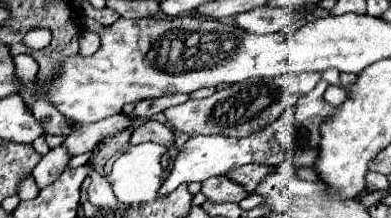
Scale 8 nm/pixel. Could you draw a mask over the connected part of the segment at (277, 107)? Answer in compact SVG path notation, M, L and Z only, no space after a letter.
M300 73L284 75L276 79L250 79L244 83L234 83L226 89L216 91L206 99L190 99L182 105L164 111L166 119L186 135L226 135L226 137L246 137L280 117L282 111L294 107L300 97L304 97L320 81L320 73Z

